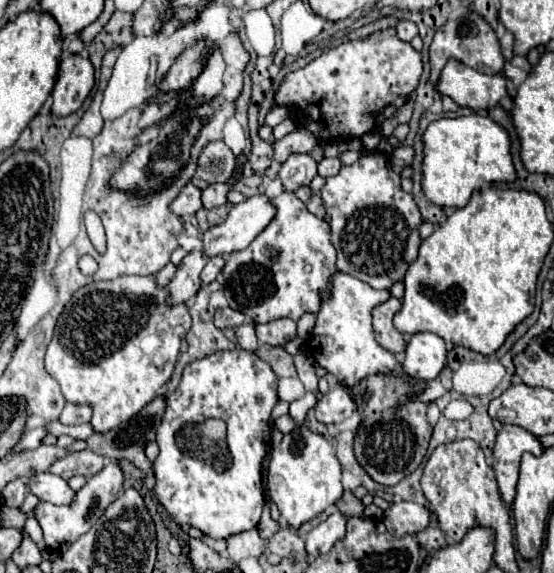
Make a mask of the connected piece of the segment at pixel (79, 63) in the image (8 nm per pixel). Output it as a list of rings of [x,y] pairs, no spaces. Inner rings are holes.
[[[70,54],[60,62],[58,80],[54,86],[52,112],[56,116],[68,116],[76,112],[94,86],[92,62],[80,54]]]

